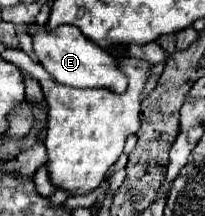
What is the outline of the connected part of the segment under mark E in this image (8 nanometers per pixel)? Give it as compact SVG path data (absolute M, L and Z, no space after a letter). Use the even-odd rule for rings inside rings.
M29 23L25 25L27 35L33 39L33 51L45 71L59 83L71 87L107 87L111 91L123 93L127 87L125 75L117 69L117 61L101 47L97 47L91 39L83 37L83 33L71 25L61 25L57 29L49 29L47 25Z

